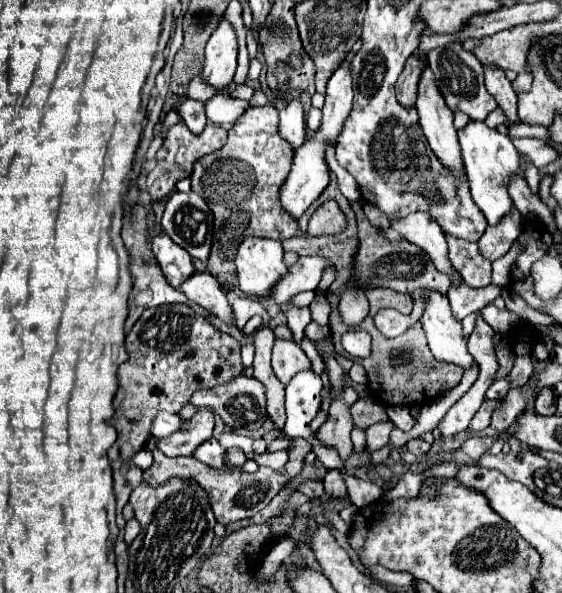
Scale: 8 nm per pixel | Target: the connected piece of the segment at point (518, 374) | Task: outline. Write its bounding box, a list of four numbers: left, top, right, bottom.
[507,356,533,388]

